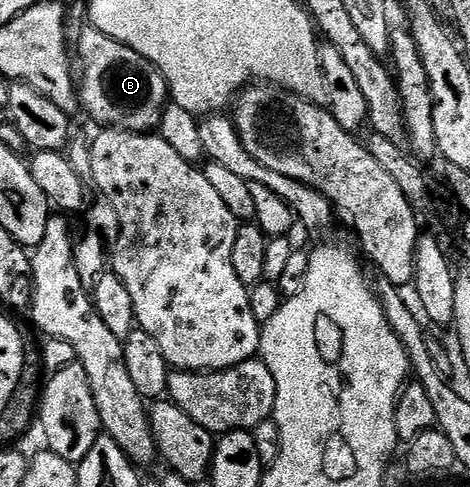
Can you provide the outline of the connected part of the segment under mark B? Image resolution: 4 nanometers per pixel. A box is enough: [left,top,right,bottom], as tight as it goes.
[78,27,168,133]

